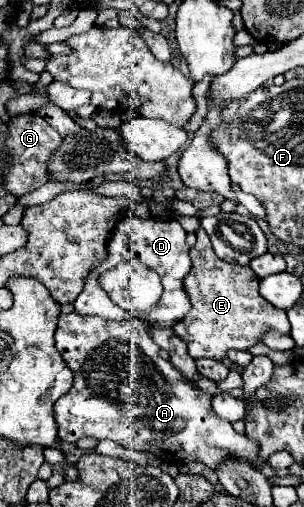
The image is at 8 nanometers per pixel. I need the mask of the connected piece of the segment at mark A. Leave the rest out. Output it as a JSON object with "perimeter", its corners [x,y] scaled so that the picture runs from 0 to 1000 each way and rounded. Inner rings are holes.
{"perimeter":[[[253,615],[201,619],[181,651],[181,679],[240,734],[240,765],[181,793],[181,824],[201,868],[247,876],[280,860],[313,868],[359,864],[444,892],[497,892],[549,911],[661,911],[694,927],[714,927],[747,903],[780,903],[845,923],[872,943],[905,943],[905,927],[885,911],[852,903],[845,872],[819,868],[806,856],[780,856],[747,828],[727,828],[701,813],[701,781],[674,769],[635,765],[635,757],[609,757],[609,742],[595,742],[563,714],[523,706],[523,682],[497,671],[470,631],[424,627],[365,635],[332,623],[266,623]]]}

